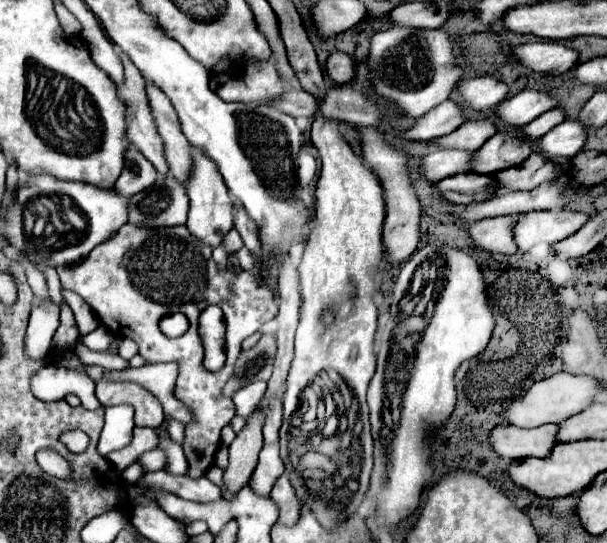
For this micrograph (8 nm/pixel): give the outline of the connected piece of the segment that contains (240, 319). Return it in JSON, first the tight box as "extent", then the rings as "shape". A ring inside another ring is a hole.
{"extent":[57,224,279,476],"shape":[[[123,224],[109,240],[95,246],[85,260],[57,268],[57,274],[61,286],[79,294],[113,336],[135,340],[139,344],[139,354],[147,364],[175,362],[179,366],[175,398],[193,414],[193,420],[185,426],[183,442],[189,462],[187,476],[205,476],[219,448],[221,428],[235,416],[233,400],[221,396],[221,388],[233,376],[241,342],[279,312],[271,288],[263,280],[257,280],[257,274],[253,272],[231,274],[229,270],[217,270],[217,264],[211,258],[211,248],[197,242],[185,226],[141,230],[139,226]],[[209,304],[217,304],[223,310],[227,324],[227,360],[217,372],[207,372],[203,368],[203,344],[197,334],[197,318]],[[171,312],[183,312],[189,318],[189,330],[179,338],[167,338],[159,330],[159,320]]]}

